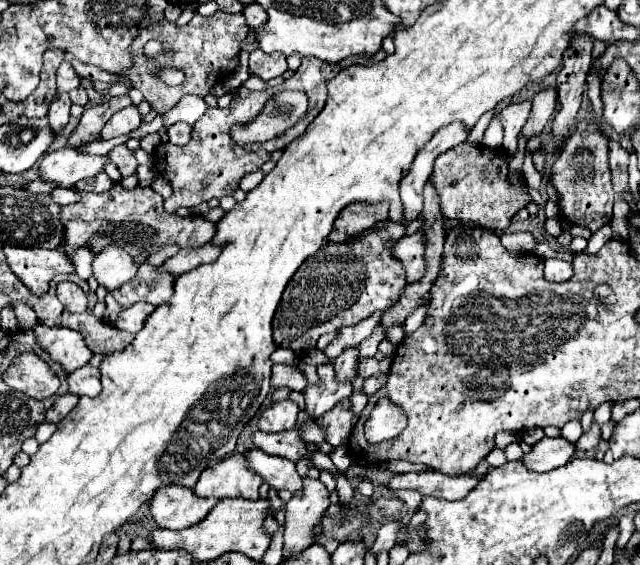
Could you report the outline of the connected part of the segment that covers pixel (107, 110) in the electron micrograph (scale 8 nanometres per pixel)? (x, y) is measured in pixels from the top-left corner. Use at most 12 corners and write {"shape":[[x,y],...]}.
{"shape":[[117,96],[91,106],[67,138],[67,148],[99,140],[101,128],[131,104]]}

